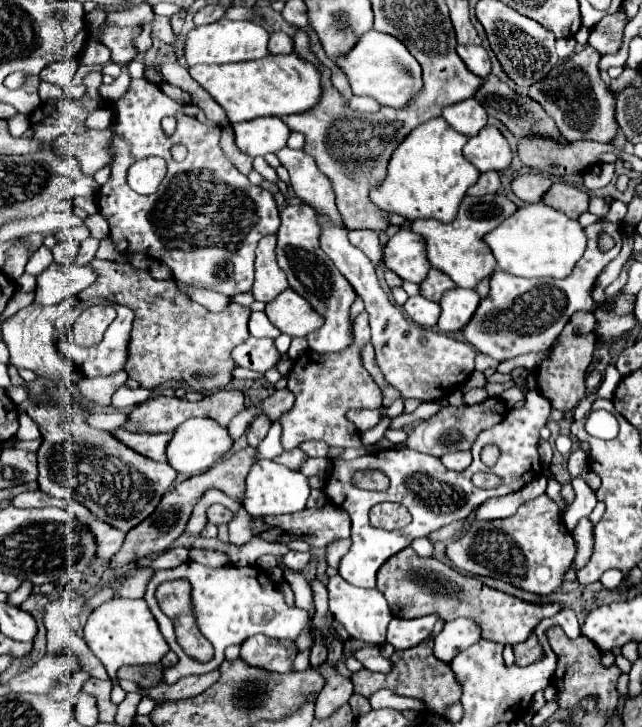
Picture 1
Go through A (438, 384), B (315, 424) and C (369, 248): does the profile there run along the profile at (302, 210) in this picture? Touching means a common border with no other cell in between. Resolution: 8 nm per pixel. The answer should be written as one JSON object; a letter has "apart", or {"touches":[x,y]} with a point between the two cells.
{"A":{"touches":[329,257]},"B":{"touches":[336,351]},"C":"apart"}

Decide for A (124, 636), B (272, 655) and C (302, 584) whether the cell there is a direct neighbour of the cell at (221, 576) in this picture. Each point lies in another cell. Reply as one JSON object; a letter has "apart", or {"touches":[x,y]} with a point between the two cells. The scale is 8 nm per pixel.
{"A":{"touches":[156,623]},"B":{"touches":[268,637]},"C":{"touches":[304,609]}}

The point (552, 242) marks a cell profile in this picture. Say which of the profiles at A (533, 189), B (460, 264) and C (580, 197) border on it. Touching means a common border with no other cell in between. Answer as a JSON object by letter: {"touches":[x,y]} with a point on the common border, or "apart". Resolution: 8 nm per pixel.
{"A":{"touches":[533,203]},"B":{"touches":[490,231]},"C":{"touches":[558,210]}}

